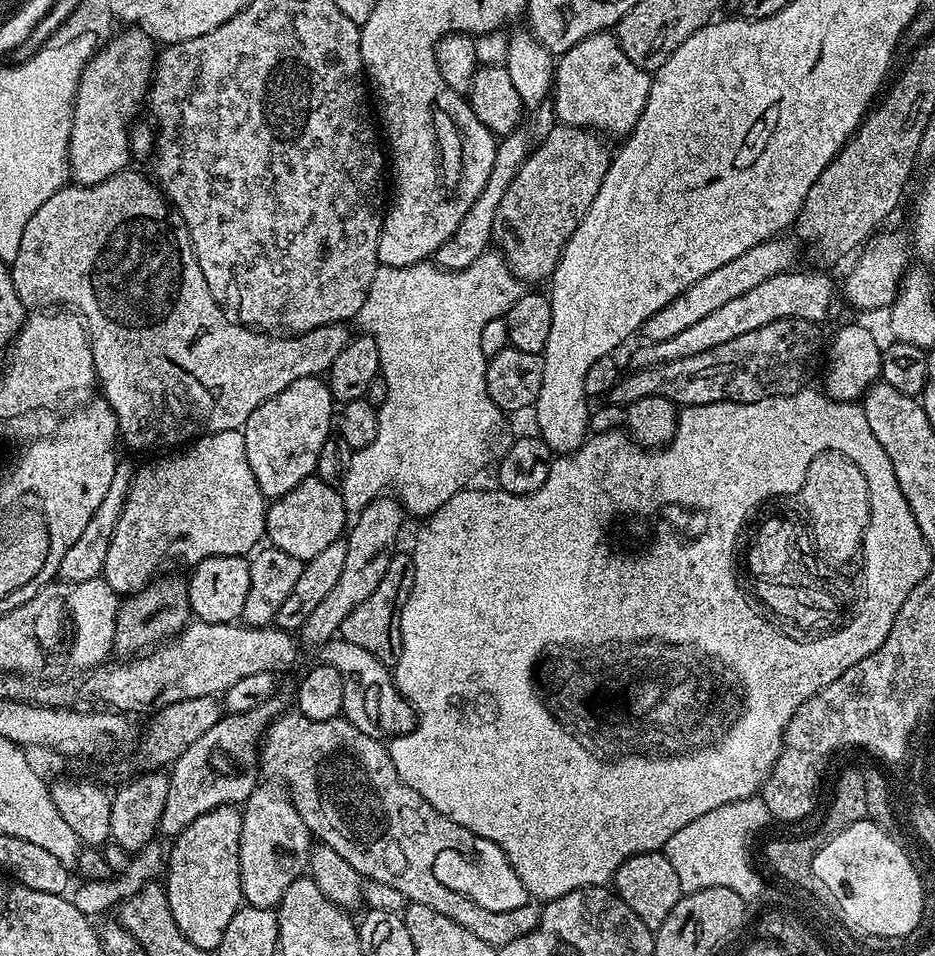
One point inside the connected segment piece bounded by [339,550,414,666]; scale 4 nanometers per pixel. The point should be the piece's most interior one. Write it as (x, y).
(375, 625)

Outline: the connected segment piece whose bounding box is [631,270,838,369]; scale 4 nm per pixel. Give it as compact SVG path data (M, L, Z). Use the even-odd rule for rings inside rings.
M793 270L774 274L774 278L766 278L754 290L746 290L746 294L738 294L738 298L726 302L726 306L718 306L706 318L694 322L687 330L674 334L674 338L654 340L641 343L641 348L632 352L633 369L649 368L662 362L674 362L678 358L690 358L690 354L702 354L702 350L714 350L714 346L722 346L724 342L747 334L750 330L761 329L779 319L806 319L819 325L832 312L832 307L838 300L838 288L832 285L828 276L820 272L800 272Z

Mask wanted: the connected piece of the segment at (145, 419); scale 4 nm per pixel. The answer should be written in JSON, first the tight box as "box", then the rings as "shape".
{"box":[10,171,350,448],"shape":[[[132,171],[119,172],[97,184],[59,188],[57,192],[50,194],[50,198],[46,198],[46,202],[42,202],[42,206],[38,206],[38,210],[34,210],[30,222],[26,222],[26,230],[22,230],[18,258],[10,262],[14,294],[18,294],[25,309],[48,310],[53,306],[71,306],[82,317],[88,330],[88,340],[92,343],[98,388],[104,391],[101,392],[103,399],[107,400],[118,418],[119,439],[123,443],[125,440],[132,448],[160,448],[163,444],[180,446],[197,436],[207,436],[209,432],[243,429],[246,418],[250,418],[250,414],[258,410],[258,406],[266,402],[266,398],[274,398],[274,394],[286,390],[286,386],[290,386],[290,382],[298,382],[298,378],[327,373],[334,358],[338,358],[338,354],[342,354],[342,350],[348,345],[350,333],[344,324],[327,324],[299,334],[269,334],[245,326],[235,319],[227,320],[224,317],[225,309],[210,294],[206,278],[202,278],[202,270],[198,266],[198,258],[192,249],[192,240],[183,220],[174,214],[168,201],[164,199],[163,192],[149,177],[148,181],[142,173]]]}

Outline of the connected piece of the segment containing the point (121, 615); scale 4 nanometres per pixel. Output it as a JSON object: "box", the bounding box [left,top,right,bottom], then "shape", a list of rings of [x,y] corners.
{"box":[112,575,192,658],"shape":[[[168,575],[157,576],[142,591],[125,595],[119,601],[112,643],[117,657],[131,658],[145,650],[151,650],[188,627],[192,616],[192,607],[188,601],[188,581],[183,575]]]}

